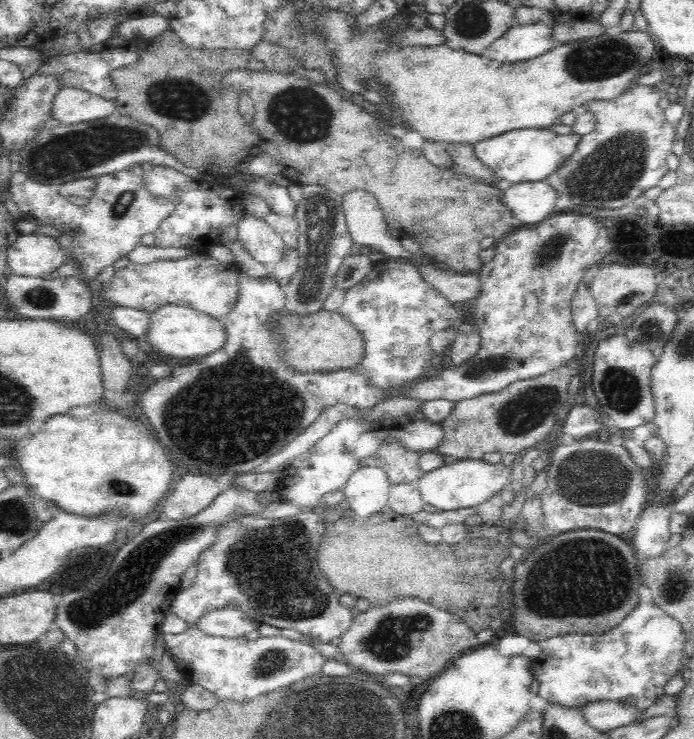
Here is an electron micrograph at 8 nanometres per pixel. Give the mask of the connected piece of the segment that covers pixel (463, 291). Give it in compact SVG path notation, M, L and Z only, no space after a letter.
M432 263L422 266L422 272L424 281L456 306L462 306L462 302L466 300L466 304L470 306L473 298L480 292L478 273L455 274Z

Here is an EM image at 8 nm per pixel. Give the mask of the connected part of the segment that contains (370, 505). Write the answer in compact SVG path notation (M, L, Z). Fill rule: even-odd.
M366 464L350 477L343 493L349 510L366 520L387 510L390 487L382 469Z

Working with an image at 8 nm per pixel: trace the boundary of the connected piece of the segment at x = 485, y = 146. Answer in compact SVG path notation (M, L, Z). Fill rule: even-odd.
M527 128L524 130L512 130L510 132L504 132L500 136L494 136L488 140L482 140L474 144L474 150L478 159L484 161L486 165L494 169L498 180L507 180L513 185L526 183L526 182L538 182L545 181L549 176L558 170L566 160L570 158L576 152L578 142L580 142L581 136L578 133L556 133L551 128Z

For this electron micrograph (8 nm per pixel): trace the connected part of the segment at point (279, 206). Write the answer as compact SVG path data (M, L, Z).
M260 178L260 180L250 180L246 190L250 193L262 195L268 201L272 211L290 218L295 216L298 201L296 197L288 192L286 186L271 184L269 180Z

